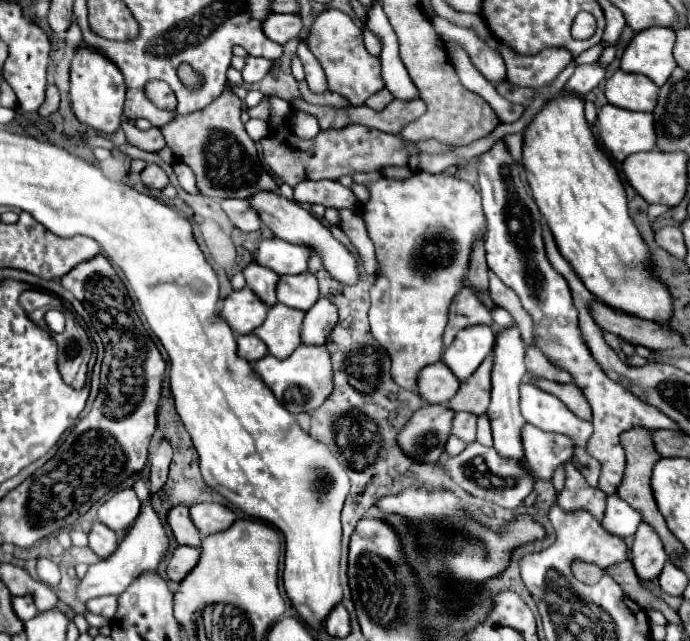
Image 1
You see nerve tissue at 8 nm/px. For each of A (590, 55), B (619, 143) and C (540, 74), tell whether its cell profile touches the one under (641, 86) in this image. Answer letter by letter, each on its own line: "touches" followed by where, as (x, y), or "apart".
A: apart
B: touches (629, 109)
C: apart

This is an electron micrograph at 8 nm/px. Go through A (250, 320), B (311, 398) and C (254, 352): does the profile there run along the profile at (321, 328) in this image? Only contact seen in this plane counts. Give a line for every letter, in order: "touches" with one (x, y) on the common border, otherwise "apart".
A: apart
B: touches (312, 343)
C: apart

